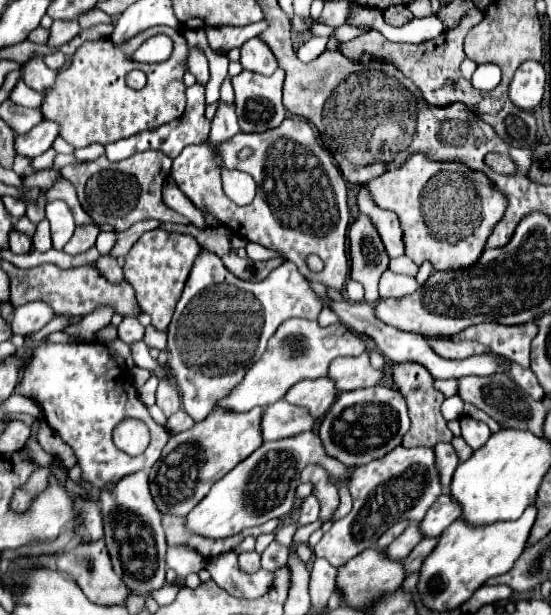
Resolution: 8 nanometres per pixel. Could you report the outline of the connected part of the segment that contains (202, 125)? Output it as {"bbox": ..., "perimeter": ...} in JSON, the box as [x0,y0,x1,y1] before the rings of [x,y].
{"bbox":[106,85,210,161],"perimeter":[[[192,85],[186,89],[186,95],[188,95],[188,109],[184,111],[184,115],[172,123],[166,123],[154,131],[142,131],[142,133],[136,133],[128,139],[120,139],[116,143],[108,143],[106,145],[106,157],[110,161],[120,161],[120,159],[126,159],[134,153],[140,153],[140,151],[148,151],[148,149],[158,149],[162,153],[166,153],[168,157],[178,157],[178,153],[186,147],[186,145],[196,145],[196,143],[204,143],[208,139],[208,133],[210,133],[210,121],[204,119],[204,87],[202,85]]]}

